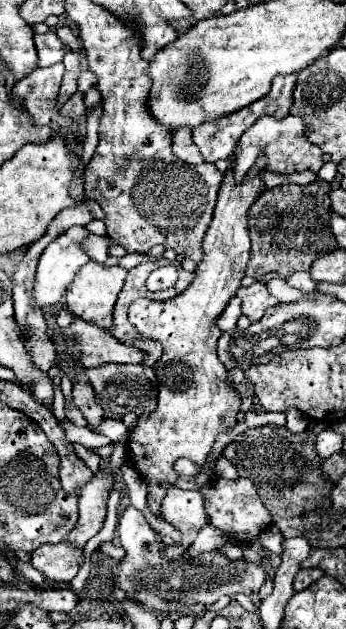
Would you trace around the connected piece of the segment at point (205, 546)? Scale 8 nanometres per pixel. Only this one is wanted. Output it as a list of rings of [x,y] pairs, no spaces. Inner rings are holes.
[[[207,525],[199,531],[195,544],[188,548],[188,554],[192,558],[198,557],[203,552],[209,552],[221,548],[229,540],[229,537],[223,531]]]

